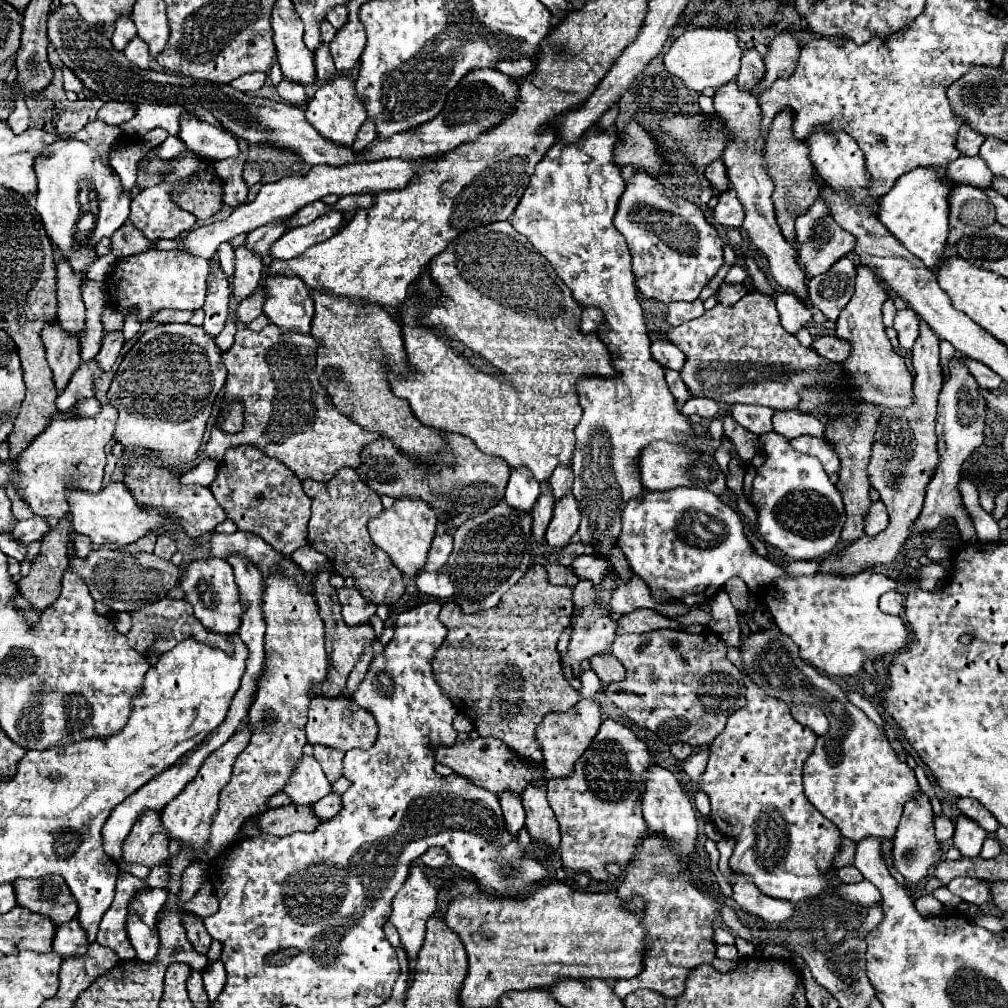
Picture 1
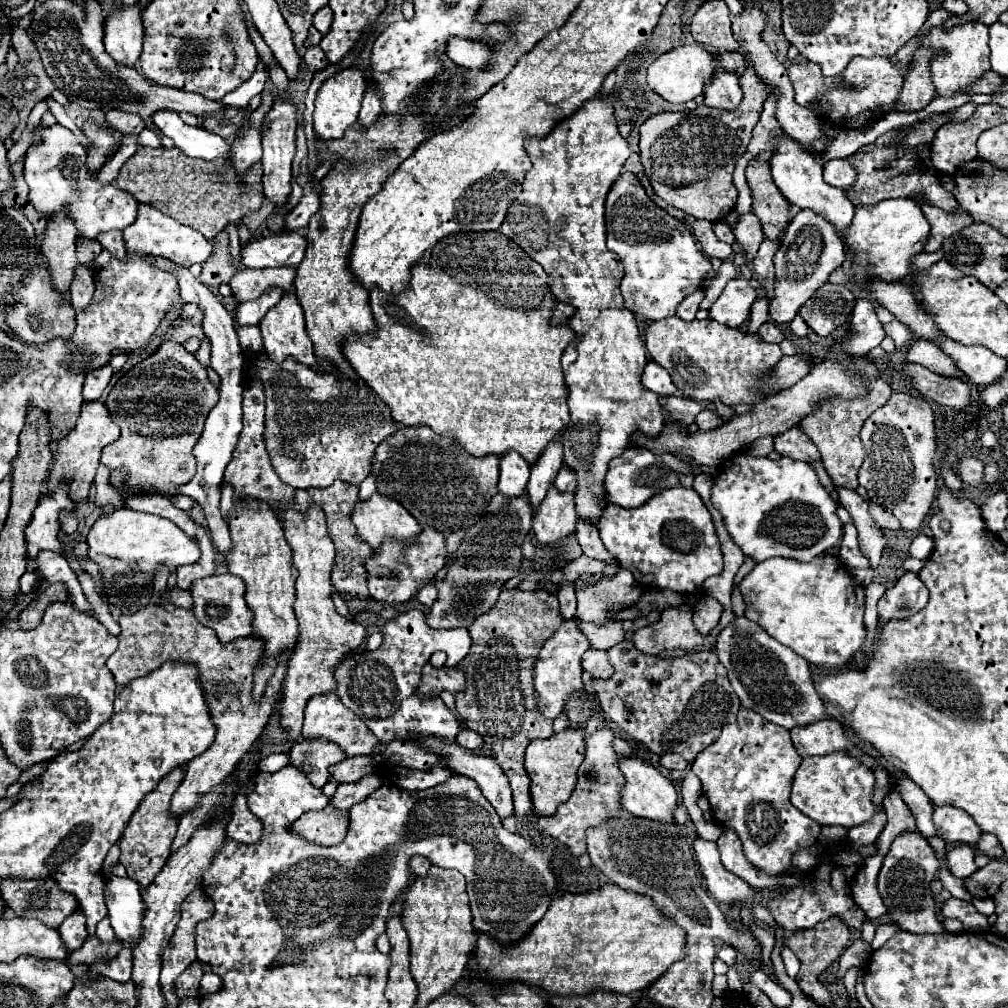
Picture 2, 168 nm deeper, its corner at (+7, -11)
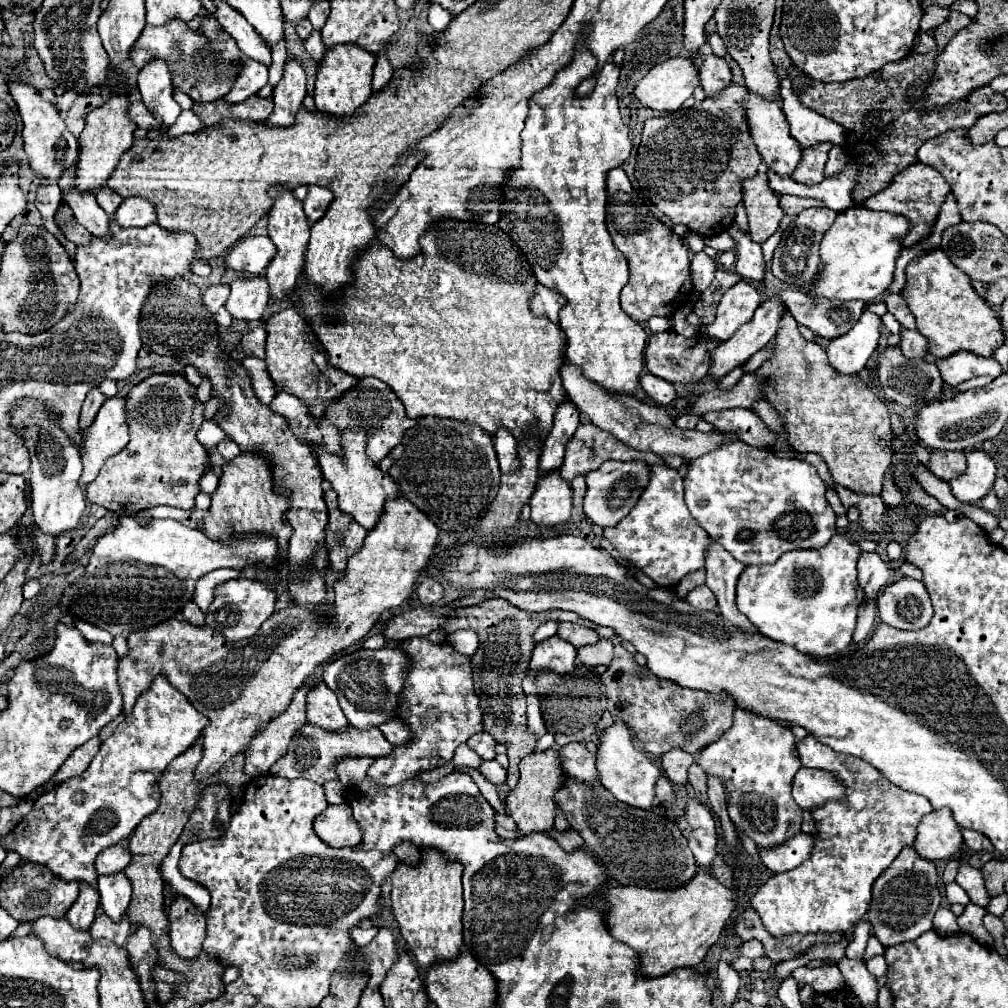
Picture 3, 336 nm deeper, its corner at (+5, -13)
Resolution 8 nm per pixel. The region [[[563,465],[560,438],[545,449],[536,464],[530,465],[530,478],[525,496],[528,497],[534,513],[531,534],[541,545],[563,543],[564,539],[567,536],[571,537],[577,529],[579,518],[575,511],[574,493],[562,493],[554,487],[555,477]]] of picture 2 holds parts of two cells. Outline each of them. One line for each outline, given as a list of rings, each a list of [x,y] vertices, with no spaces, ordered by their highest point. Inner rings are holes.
[[[560,438],[545,449],[536,464],[530,465],[530,478],[525,496],[528,497],[533,513],[536,513],[540,502],[543,502],[551,486],[554,486],[555,477],[563,465]]]
[[[554,486],[534,513],[531,534],[541,545],[563,543],[577,529],[574,493],[562,493]]]

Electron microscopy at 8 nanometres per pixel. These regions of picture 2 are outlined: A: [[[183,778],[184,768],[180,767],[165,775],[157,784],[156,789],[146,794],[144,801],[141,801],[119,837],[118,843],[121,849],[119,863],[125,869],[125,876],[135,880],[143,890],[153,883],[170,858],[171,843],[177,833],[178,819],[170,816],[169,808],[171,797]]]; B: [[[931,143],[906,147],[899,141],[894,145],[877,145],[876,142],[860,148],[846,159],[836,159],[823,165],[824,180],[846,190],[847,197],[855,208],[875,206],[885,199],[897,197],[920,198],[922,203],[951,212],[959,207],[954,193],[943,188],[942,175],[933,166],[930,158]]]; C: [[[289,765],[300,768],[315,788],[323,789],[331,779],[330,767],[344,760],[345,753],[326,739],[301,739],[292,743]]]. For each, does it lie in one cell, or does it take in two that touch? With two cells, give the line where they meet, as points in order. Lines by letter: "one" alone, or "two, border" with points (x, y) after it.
A: one
B: two, border (846, 158), (855, 171), (854, 180), (846, 191)
C: one

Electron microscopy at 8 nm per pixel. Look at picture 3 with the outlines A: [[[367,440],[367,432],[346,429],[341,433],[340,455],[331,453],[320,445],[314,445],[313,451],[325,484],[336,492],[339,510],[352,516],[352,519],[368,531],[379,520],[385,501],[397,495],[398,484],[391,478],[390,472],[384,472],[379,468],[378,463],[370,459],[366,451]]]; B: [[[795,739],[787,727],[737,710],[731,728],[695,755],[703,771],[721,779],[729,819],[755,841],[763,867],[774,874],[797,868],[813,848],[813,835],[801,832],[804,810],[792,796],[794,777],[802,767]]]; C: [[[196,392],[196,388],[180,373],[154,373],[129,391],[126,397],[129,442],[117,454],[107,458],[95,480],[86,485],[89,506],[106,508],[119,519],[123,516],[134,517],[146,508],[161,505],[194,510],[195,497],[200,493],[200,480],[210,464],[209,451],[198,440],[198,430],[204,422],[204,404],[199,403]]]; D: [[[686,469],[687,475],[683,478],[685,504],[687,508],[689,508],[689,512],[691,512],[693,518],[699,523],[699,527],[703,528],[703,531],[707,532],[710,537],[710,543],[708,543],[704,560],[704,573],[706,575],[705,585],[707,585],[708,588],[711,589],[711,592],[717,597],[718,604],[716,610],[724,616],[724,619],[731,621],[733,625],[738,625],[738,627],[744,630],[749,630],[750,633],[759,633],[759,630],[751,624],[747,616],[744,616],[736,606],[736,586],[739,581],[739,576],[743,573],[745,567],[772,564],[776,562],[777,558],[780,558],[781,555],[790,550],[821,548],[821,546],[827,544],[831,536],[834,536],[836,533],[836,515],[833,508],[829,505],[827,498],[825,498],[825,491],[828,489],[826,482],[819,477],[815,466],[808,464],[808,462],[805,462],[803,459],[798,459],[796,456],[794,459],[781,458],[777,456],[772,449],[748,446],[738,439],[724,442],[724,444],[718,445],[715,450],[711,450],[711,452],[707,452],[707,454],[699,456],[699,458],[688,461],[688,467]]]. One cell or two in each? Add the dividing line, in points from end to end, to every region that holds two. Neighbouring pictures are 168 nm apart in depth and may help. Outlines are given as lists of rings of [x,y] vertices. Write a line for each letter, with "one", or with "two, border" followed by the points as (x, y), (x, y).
A: one
B: two, border (800, 832), (787, 838), (780, 844), (769, 847), (757, 847)
C: one
D: two, border (710, 539), (724, 547), (745, 566)

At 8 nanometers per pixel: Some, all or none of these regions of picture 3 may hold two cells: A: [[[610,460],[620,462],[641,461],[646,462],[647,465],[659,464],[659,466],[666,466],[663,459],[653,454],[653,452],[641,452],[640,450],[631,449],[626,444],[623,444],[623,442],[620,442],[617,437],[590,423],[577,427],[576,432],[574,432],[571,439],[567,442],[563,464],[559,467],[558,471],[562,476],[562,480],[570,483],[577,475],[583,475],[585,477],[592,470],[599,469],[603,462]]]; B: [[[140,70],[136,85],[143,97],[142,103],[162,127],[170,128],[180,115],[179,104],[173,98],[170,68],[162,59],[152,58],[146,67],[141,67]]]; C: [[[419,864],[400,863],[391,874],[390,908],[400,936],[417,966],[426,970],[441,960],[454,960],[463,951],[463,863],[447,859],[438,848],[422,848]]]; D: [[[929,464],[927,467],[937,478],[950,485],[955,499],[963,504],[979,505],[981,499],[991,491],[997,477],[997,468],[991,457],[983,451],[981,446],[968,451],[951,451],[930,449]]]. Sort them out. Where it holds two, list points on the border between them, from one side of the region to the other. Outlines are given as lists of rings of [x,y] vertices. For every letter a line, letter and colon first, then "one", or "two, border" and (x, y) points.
A: one
B: one
C: one
D: two, border (966, 451), (966, 467), (947, 482)

